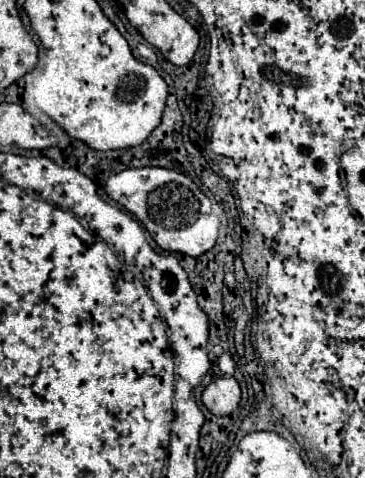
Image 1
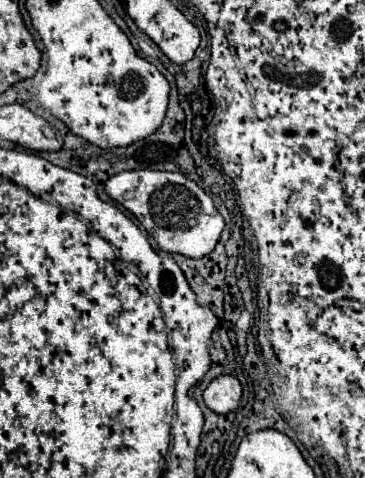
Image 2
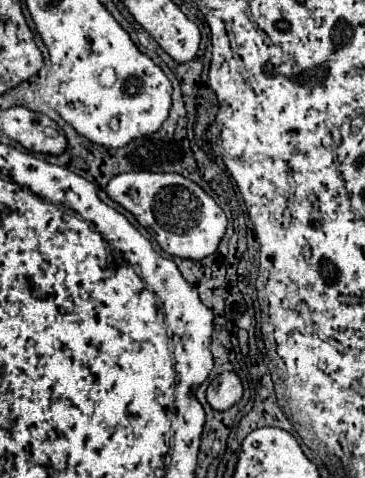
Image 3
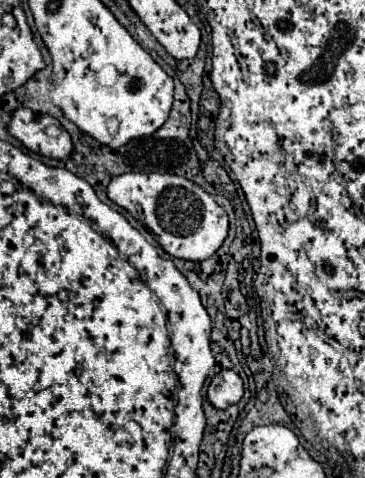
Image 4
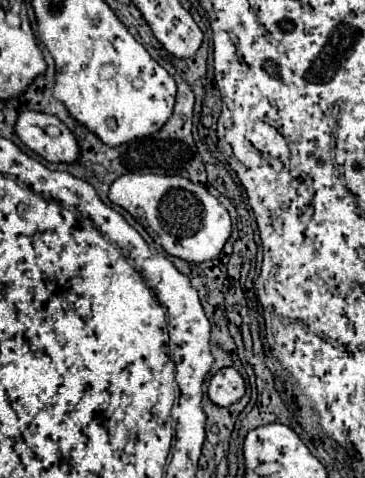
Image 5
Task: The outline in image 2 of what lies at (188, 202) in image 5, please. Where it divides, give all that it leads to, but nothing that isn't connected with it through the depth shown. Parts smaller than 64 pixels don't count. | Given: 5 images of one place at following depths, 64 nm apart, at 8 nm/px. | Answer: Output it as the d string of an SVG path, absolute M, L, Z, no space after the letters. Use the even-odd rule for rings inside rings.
M120 172L106 182L106 194L130 210L148 232L154 232L154 240L164 252L202 258L214 250L224 230L224 218L216 210L212 198L182 172Z

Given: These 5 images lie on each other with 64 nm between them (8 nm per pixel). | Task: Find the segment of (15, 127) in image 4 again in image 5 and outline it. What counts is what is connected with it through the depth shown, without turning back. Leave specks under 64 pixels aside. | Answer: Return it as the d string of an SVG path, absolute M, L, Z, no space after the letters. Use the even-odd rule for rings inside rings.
M26 110L16 122L16 134L32 152L48 162L76 164L80 160L76 138L60 120L56 120L56 116Z

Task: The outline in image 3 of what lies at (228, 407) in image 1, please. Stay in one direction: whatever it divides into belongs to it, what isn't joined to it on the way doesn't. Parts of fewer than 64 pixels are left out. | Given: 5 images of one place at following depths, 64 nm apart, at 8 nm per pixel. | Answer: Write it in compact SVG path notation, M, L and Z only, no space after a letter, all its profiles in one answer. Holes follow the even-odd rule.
M234 372L218 374L206 390L208 404L220 412L232 408L240 398L242 398L242 382Z

